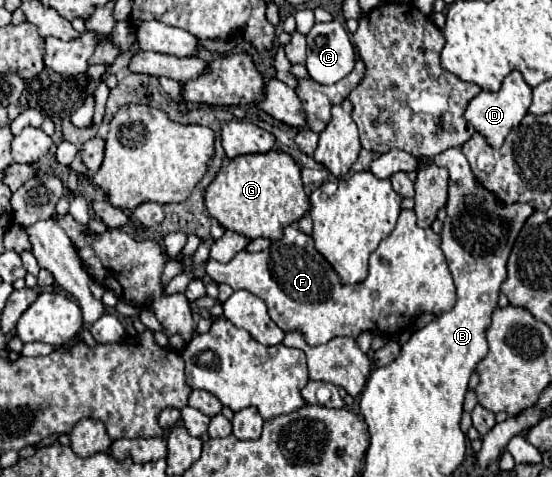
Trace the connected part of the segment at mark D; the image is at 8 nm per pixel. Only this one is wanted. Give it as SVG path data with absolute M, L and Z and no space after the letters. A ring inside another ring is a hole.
M514 69L514 71L510 71L510 73L506 75L506 79L504 79L500 91L496 91L496 93L492 93L492 91L482 91L482 93L478 93L478 95L468 103L468 109L466 109L464 117L476 127L478 133L482 133L482 135L488 139L488 143L490 143L494 149L498 149L498 147L504 143L506 135L508 135L514 127L518 127L518 123L522 121L522 117L528 113L530 101L532 101L532 87L524 81L522 73L520 73L518 69Z

